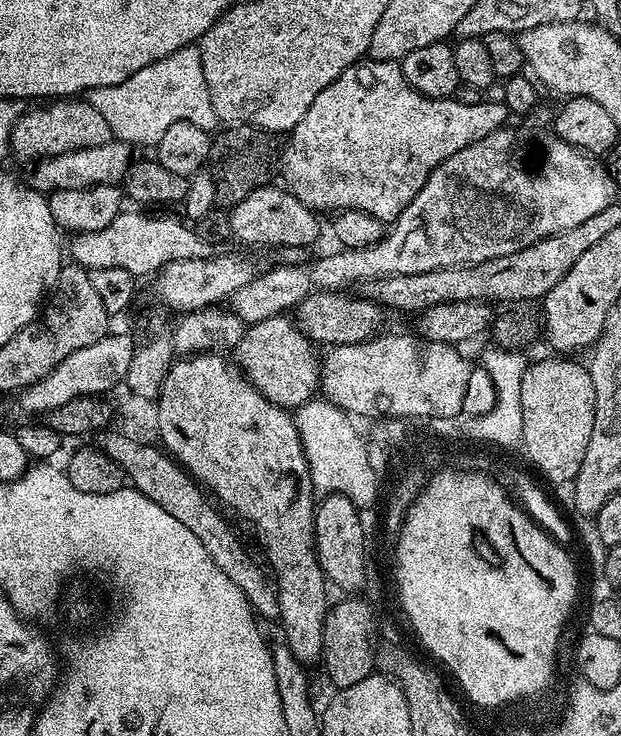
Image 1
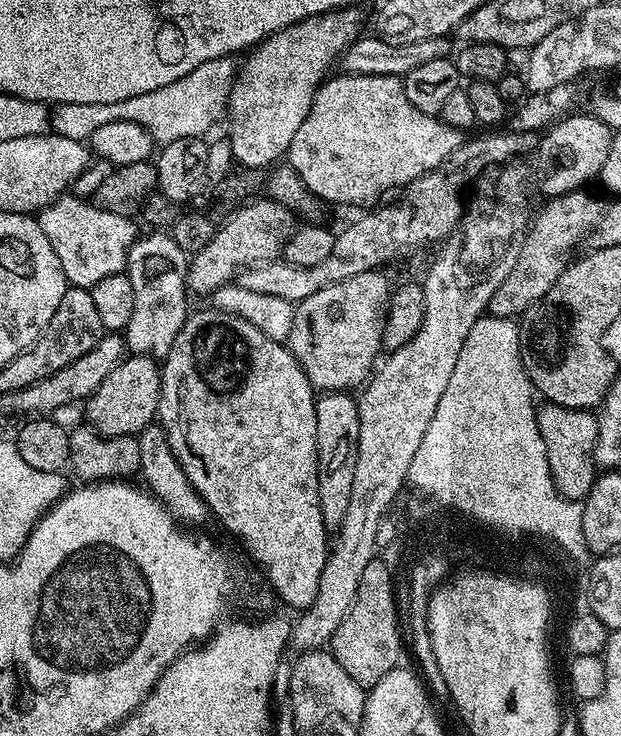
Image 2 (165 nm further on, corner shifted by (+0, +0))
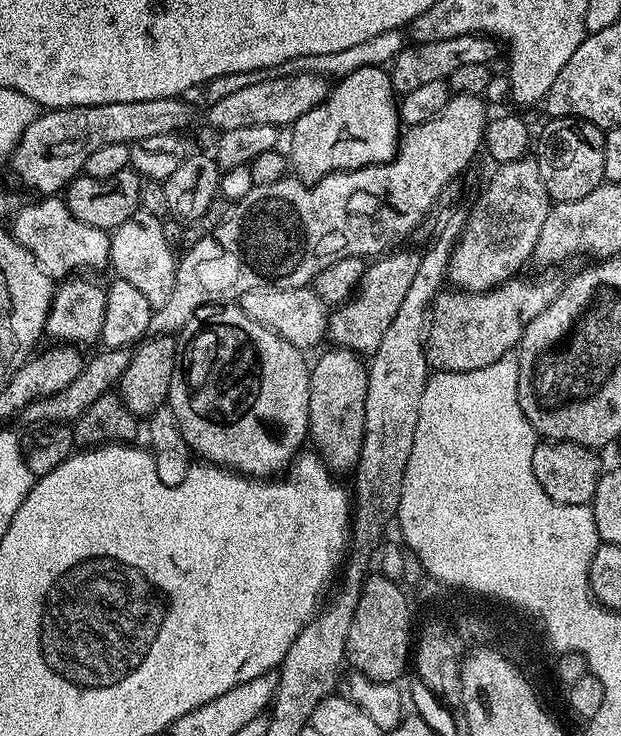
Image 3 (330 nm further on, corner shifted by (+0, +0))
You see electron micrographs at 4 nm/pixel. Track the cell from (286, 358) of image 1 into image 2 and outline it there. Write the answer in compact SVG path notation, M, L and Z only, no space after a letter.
M373 270L358 274L354 278L346 278L342 282L334 282L330 286L322 286L322 290L310 294L310 298L295 305L286 346L302 366L313 389L321 393L343 392L352 390L355 384L363 385L369 379L377 363L376 355L382 351L386 305L393 291L394 284L388 281L384 270Z

